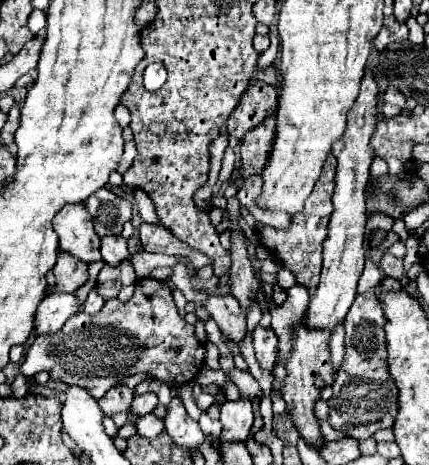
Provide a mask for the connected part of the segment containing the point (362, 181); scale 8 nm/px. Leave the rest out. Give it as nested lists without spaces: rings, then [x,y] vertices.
[[[371,69],[365,71],[361,81],[361,91],[355,105],[347,113],[347,127],[339,141],[333,145],[333,155],[337,157],[337,175],[335,175],[335,193],[333,193],[333,215],[329,221],[329,237],[323,245],[323,271],[321,283],[311,297],[307,311],[307,325],[311,329],[329,329],[333,331],[339,323],[343,323],[357,291],[357,281],[363,273],[363,241],[365,241],[365,223],[367,223],[367,207],[365,193],[369,183],[369,167],[375,159],[375,151],[369,145],[375,127],[377,127],[377,101],[379,87],[375,83],[375,75]]]

